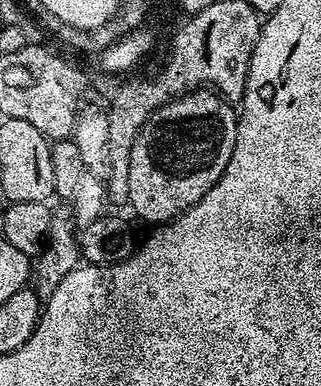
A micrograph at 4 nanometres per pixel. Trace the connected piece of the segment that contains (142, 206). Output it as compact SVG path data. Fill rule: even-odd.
M200 86L178 100L162 104L141 126L131 147L129 194L126 203L131 204L132 210L147 223L147 226L168 224L170 220L189 210L189 206L193 206L206 192L213 190L213 186L229 166L229 158L237 142L238 125L236 105L207 86Z

